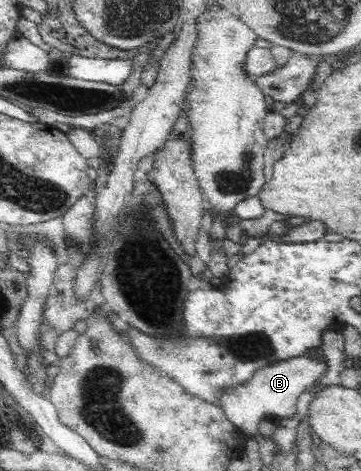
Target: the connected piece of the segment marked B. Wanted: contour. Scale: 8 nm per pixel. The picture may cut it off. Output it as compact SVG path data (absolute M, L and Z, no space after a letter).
M308 355L291 356L257 368L243 383L218 389L214 399L232 427L251 438L259 433L258 424L262 419L268 416L282 419L294 415L297 411L296 401L299 395L315 383L323 371L325 366L317 360L312 360Z

